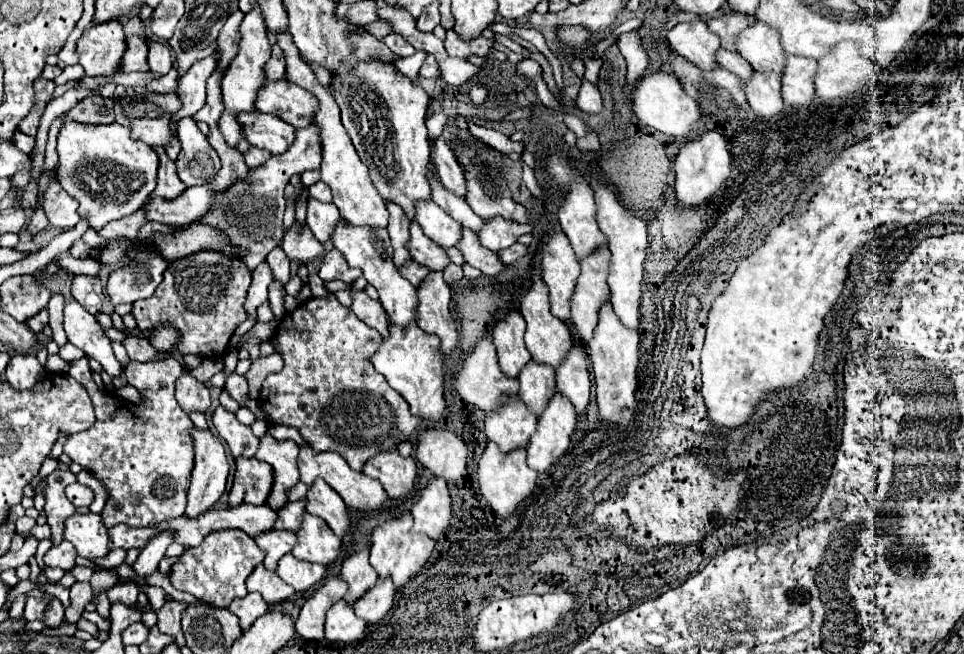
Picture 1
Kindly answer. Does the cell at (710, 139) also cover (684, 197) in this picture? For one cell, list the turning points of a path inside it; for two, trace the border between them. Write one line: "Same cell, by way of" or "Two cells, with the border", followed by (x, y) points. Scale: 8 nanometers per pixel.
Same cell, by way of (686, 187)

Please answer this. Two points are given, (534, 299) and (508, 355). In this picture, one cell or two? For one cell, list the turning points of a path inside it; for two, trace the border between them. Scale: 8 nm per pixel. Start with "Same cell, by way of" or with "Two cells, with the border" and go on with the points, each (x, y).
Two cells, with the border (517, 307), (526, 322), (524, 341), (527, 345), (527, 350), (531, 353), (532, 359)

